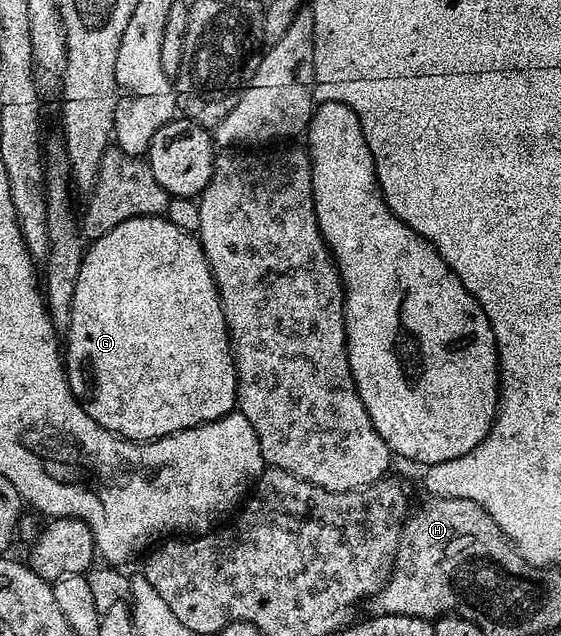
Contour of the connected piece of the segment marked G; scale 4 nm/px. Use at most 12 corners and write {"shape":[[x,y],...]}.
{"shape":[[196,233],[92,239],[63,357],[95,424],[152,442],[234,413]]}

